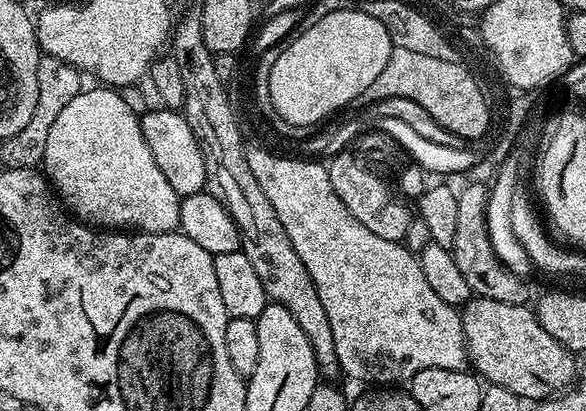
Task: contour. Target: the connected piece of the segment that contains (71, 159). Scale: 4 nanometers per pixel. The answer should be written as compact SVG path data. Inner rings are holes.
M112 87L85 88L66 107L50 135L46 135L46 155L42 162L43 172L57 198L66 206L71 216L89 227L107 227L112 231L139 231L142 233L171 233L180 224L180 196L170 187L166 175L158 171L150 147L142 135L140 118L130 109L120 91Z

